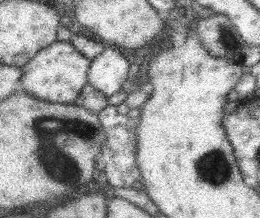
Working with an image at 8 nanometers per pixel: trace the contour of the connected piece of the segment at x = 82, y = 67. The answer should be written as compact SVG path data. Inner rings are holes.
M55 41L41 48L20 67L20 90L39 101L72 104L86 84L90 59L81 55L69 42Z

